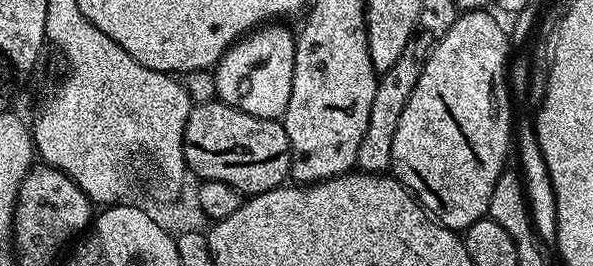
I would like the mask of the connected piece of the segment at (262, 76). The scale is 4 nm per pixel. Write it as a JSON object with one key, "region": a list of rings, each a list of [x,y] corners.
{"region":[[[269,22],[254,28],[224,51],[224,56],[216,63],[214,75],[216,75],[215,95],[225,104],[234,106],[246,114],[254,114],[258,118],[280,120],[283,117],[286,106],[290,102],[290,90],[294,82],[294,50],[296,49],[293,29],[288,29],[284,24],[287,23]]]}

